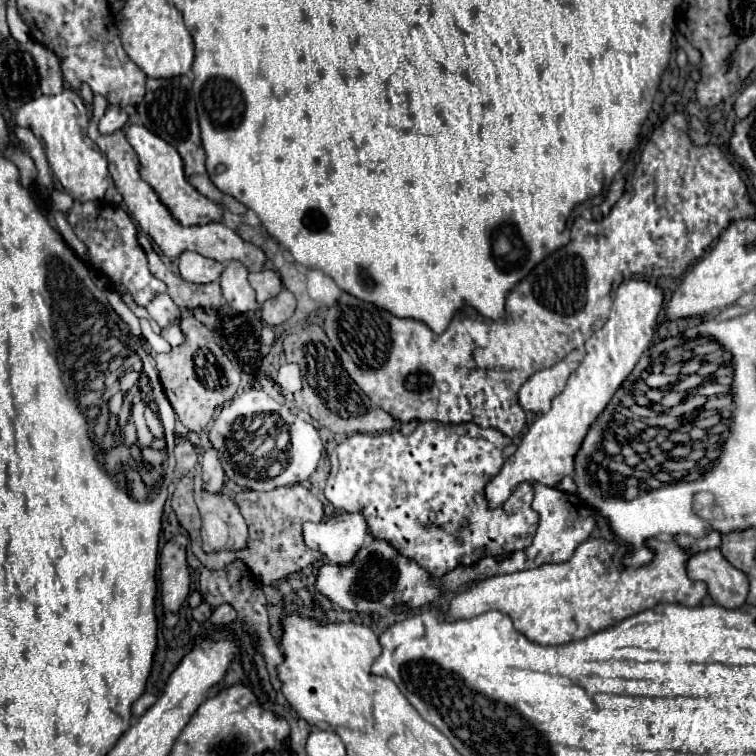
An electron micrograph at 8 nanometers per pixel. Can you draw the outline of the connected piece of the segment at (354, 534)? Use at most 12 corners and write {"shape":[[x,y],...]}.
{"shape":[[339,512],[303,524],[305,544],[331,564],[349,564],[367,522]]}

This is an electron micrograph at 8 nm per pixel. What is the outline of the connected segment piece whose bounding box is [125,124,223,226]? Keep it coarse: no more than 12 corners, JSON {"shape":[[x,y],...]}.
{"shape":[[131,124],[141,176],[183,224],[219,222],[223,208],[183,176],[179,152]]}

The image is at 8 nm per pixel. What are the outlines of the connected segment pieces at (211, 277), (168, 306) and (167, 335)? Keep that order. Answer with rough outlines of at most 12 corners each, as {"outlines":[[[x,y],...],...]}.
{"outlines":[[[197,252],[179,256],[179,274],[195,284],[217,282],[223,264]],[[157,298],[147,306],[153,320],[167,326],[179,316],[179,308],[173,302]],[[177,318],[171,326],[161,330],[171,346],[179,346],[185,340]]]}

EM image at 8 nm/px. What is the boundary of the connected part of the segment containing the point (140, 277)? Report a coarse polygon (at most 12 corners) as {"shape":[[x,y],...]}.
{"shape":[[73,202],[67,220],[89,266],[147,306],[167,286],[149,272],[123,208]]}

